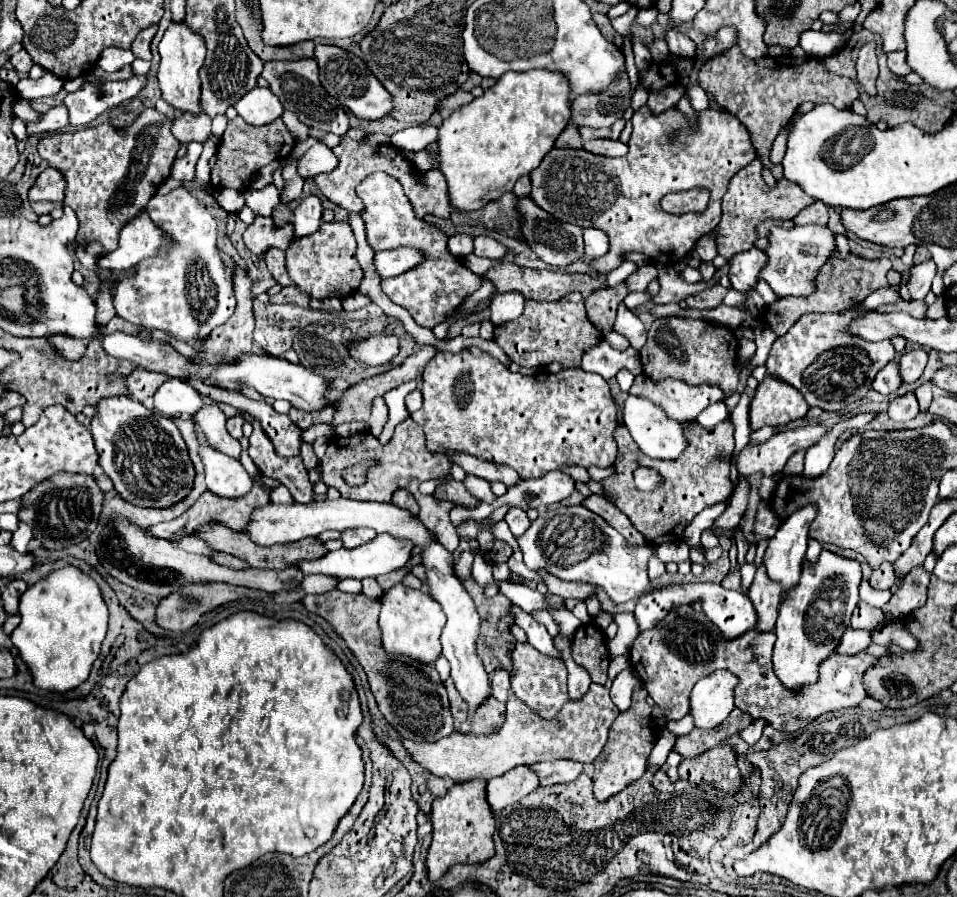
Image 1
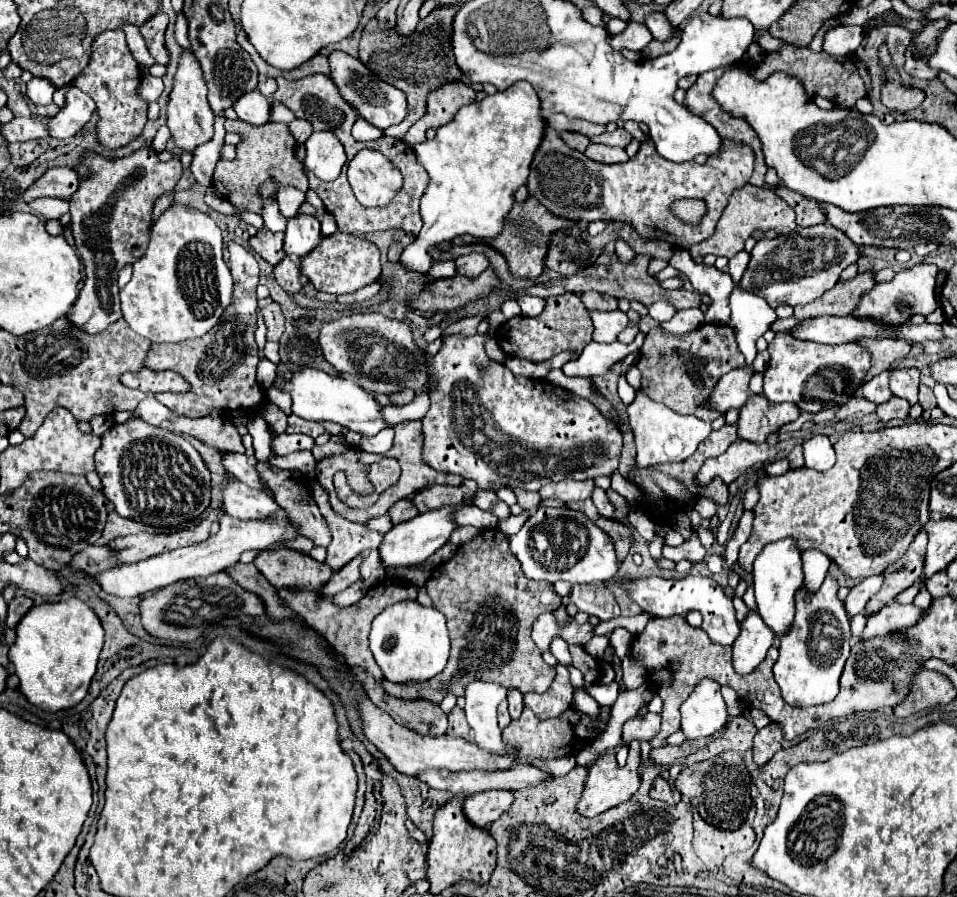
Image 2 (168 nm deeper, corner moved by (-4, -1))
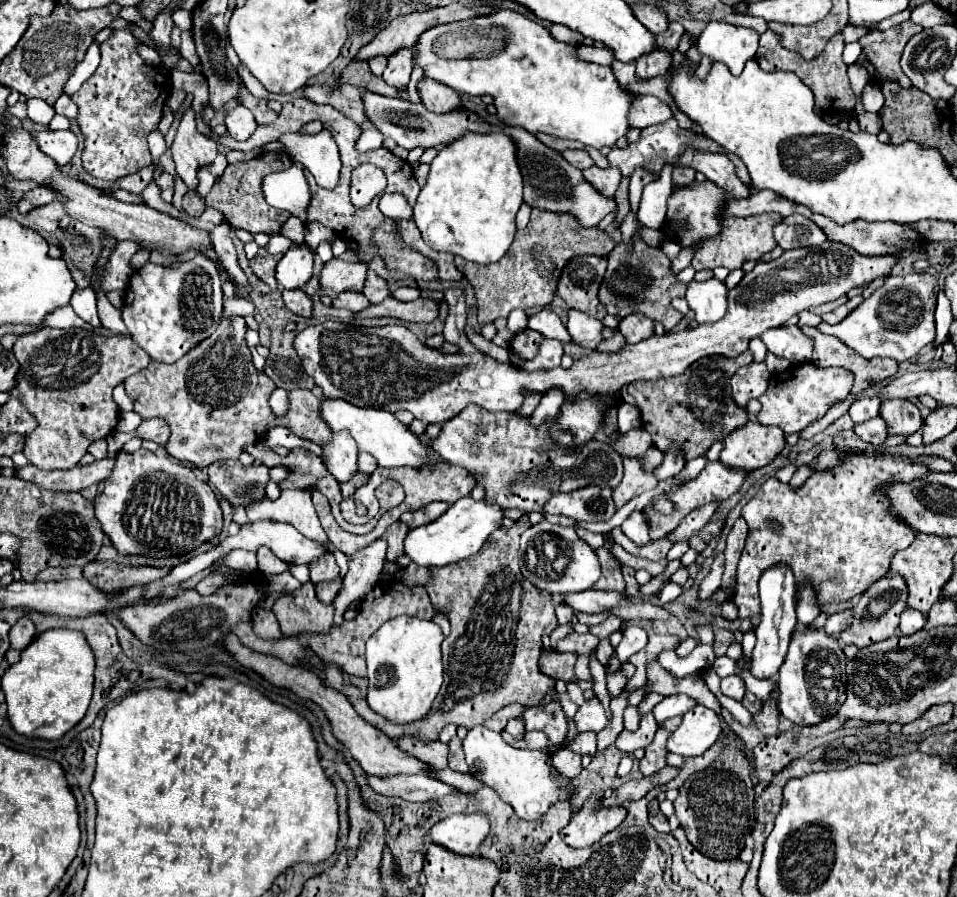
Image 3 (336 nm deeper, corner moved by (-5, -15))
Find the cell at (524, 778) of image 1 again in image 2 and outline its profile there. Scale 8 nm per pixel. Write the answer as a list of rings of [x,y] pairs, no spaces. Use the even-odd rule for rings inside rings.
[[[482,791],[462,803],[464,817],[480,829],[488,829],[512,805],[512,791]]]

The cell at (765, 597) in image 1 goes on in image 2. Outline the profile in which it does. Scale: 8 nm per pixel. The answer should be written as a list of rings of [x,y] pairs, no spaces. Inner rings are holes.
[[[750,611],[742,623],[742,631],[732,645],[732,665],[738,675],[748,675],[766,657],[766,651],[774,643],[774,633],[766,629],[756,611]]]

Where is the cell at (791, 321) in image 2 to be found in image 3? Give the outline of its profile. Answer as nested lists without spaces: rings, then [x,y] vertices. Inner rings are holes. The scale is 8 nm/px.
[[[911,273],[905,277],[885,277],[885,285],[879,287],[869,299],[865,299],[855,311],[849,313],[847,319],[843,319],[837,325],[821,323],[817,325],[819,331],[825,335],[833,335],[839,341],[843,341],[847,347],[851,347],[855,353],[859,353],[865,359],[871,357],[889,357],[895,361],[909,361],[913,359],[925,345],[935,343],[935,303],[937,303],[937,291],[939,285],[935,277],[927,273]]]

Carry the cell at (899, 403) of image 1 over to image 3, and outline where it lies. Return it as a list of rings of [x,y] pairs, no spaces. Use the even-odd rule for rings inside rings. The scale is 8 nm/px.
[[[875,417],[875,419],[869,419],[867,423],[855,425],[855,433],[867,443],[881,445],[887,439],[887,423],[883,423],[881,417]]]

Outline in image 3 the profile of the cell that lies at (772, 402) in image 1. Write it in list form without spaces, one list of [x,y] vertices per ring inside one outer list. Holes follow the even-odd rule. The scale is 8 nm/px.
[[[747,421],[743,427],[739,427],[739,431],[733,431],[731,435],[727,435],[723,443],[725,443],[725,449],[721,451],[721,459],[727,467],[739,467],[745,471],[753,471],[753,469],[769,465],[775,459],[775,455],[783,451],[785,431],[781,427],[761,425],[759,421]]]

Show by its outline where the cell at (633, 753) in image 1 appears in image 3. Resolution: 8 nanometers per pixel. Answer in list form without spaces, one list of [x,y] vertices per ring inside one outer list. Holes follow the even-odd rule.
[[[591,795],[573,815],[571,823],[561,829],[561,837],[571,847],[589,847],[605,833],[613,831],[627,817],[625,807],[603,807],[603,795]]]

